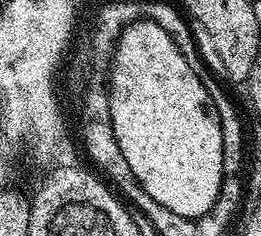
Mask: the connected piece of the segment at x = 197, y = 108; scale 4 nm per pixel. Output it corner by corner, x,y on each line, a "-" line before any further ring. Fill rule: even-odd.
136,20
121,30
114,43
114,63
108,82
110,118
115,123
114,136
124,152
126,166
130,166
142,190
154,202
186,219
198,219
214,206
224,181
222,126
206,86
190,70
174,38
152,20

